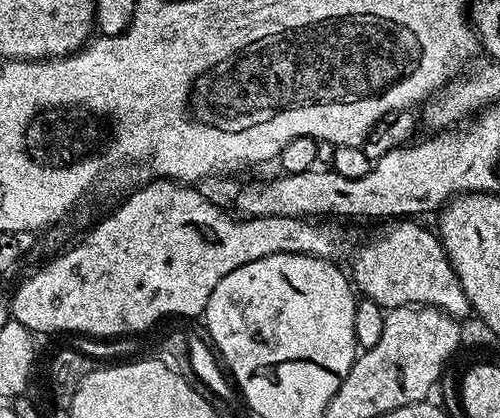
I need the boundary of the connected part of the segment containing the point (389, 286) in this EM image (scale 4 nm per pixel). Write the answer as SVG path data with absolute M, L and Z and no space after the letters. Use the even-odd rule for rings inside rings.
M392 221L384 234L377 235L368 246L360 250L358 247L349 269L354 289L384 311L396 310L398 306L435 306L452 318L463 320L466 314L472 313L472 307L457 272L447 259L439 235L432 231L430 234L415 222L418 221Z

